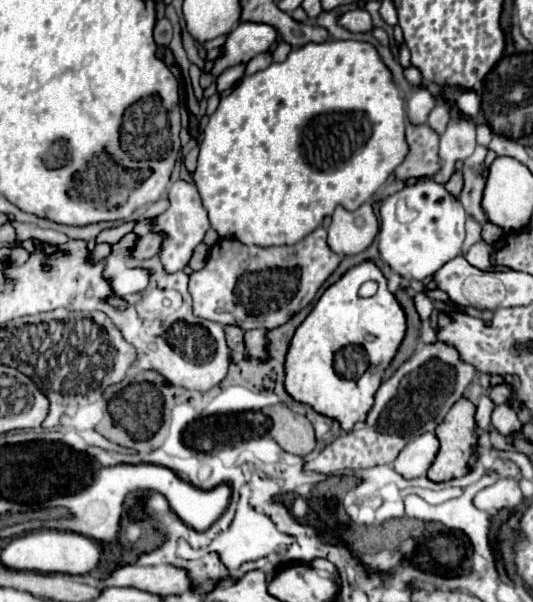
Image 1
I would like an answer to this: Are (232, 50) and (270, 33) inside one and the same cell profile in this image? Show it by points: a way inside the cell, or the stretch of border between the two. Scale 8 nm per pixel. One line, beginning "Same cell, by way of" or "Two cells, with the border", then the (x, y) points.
Same cell, by way of (234, 37)

